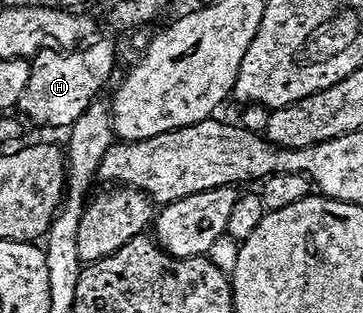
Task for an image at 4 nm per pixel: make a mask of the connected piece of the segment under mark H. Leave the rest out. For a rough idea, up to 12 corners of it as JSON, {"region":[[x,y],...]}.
{"region":[[108,40],[31,57],[18,112],[67,130],[112,76]]}

